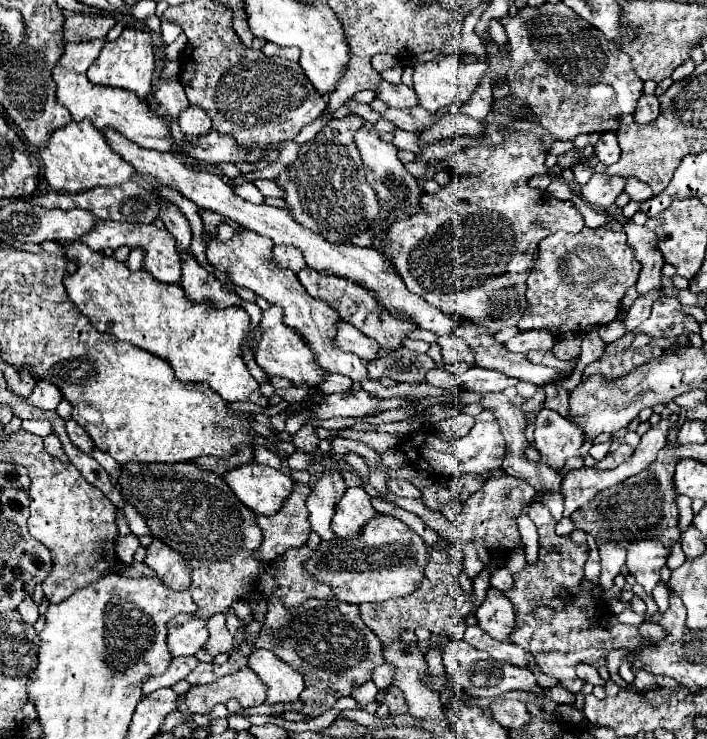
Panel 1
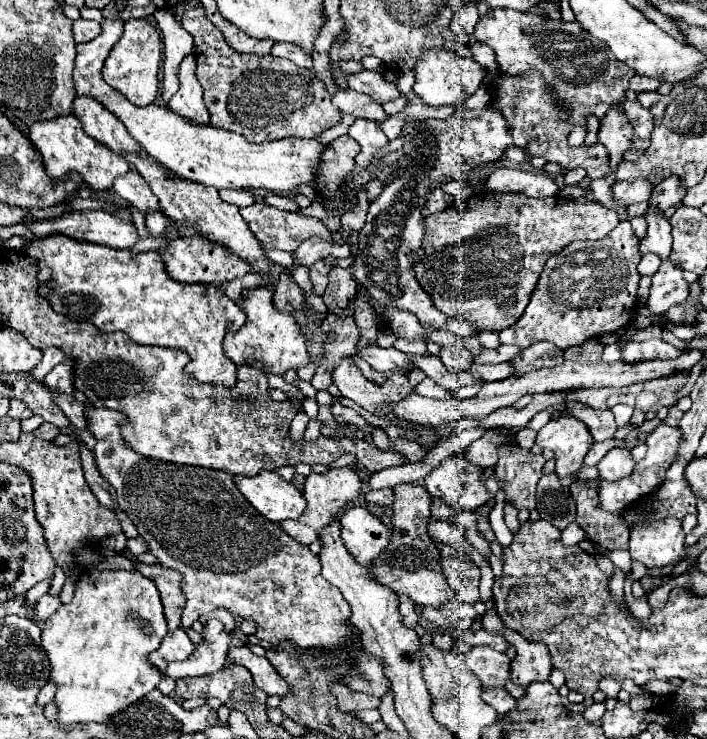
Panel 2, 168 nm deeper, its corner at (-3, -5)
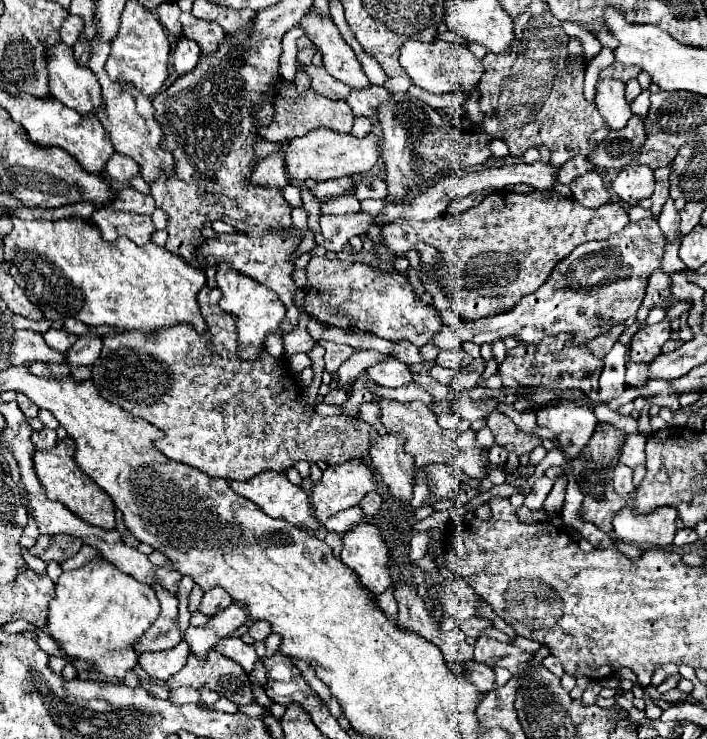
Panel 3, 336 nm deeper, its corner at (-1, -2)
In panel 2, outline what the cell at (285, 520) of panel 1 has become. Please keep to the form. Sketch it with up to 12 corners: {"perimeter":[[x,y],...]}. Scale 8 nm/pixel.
{"perimeter":[[355,466],[309,474],[307,508],[281,528],[309,546],[359,500]]}

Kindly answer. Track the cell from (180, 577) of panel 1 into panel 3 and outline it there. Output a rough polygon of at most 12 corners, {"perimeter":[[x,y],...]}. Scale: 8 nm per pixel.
{"perimeter":[[155,585],[159,617],[135,645],[165,651],[181,641],[178,598]]}

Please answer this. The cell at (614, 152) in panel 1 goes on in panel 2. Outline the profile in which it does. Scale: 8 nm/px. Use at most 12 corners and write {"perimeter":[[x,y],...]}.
{"perimeter":[[621,104],[601,118],[599,142],[609,150],[613,170],[631,144],[633,126]]}

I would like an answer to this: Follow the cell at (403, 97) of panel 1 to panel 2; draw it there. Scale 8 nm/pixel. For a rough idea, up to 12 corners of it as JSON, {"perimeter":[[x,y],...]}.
{"perimeter":[[361,70],[347,76],[351,90],[379,104],[399,96],[381,72]]}

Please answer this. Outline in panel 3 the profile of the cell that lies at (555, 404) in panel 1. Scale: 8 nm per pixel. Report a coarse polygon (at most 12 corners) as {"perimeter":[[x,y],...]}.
{"perimeter":[[625,433],[619,461],[645,465],[645,435]]}

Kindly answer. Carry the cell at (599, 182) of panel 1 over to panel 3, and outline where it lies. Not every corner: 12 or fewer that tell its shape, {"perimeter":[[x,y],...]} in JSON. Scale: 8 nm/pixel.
{"perimeter":[[621,169],[613,191],[627,205],[653,195],[653,169]]}

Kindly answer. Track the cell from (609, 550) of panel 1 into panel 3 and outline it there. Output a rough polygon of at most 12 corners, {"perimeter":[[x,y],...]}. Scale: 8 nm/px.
{"perimeter":[[599,423],[571,465],[583,519],[605,533],[627,501],[611,485],[623,431]]}

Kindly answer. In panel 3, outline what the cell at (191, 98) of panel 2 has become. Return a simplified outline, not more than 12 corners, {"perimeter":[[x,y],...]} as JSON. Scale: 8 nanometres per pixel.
{"perimeter":[[183,37],[173,51],[173,69],[193,71],[201,55],[195,41]]}

